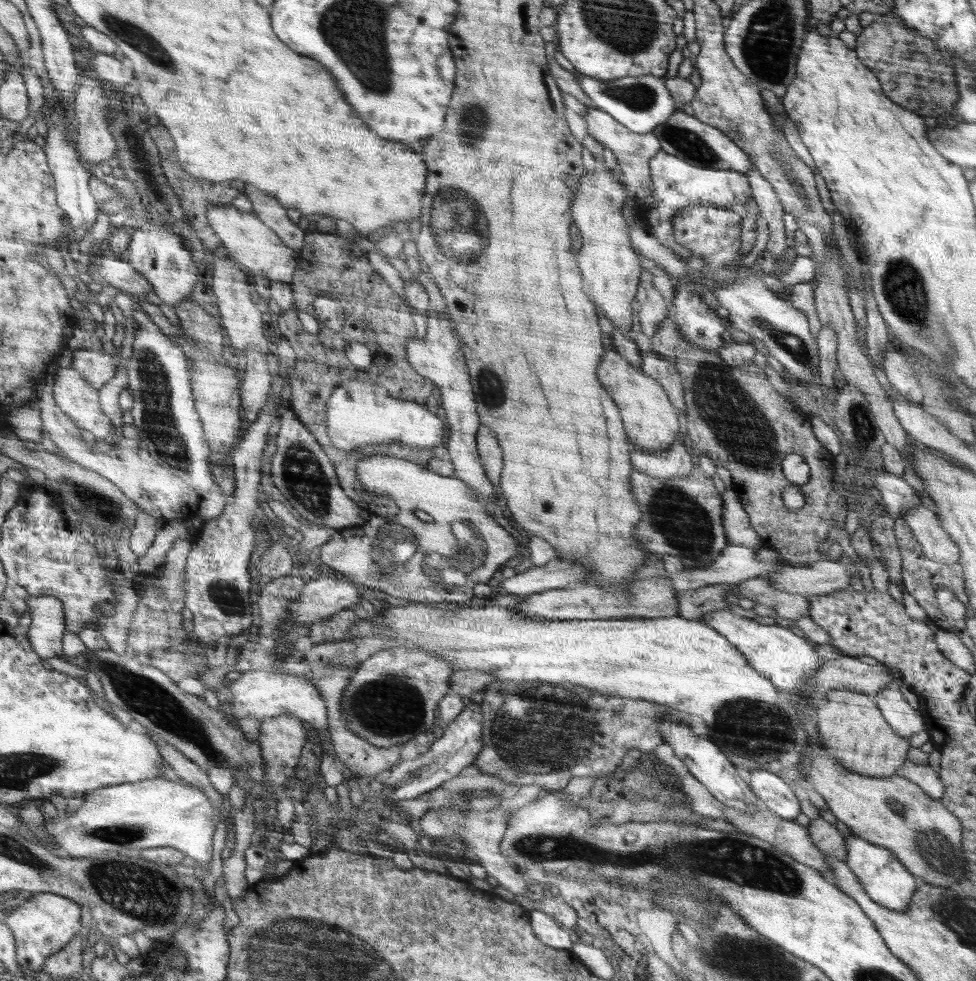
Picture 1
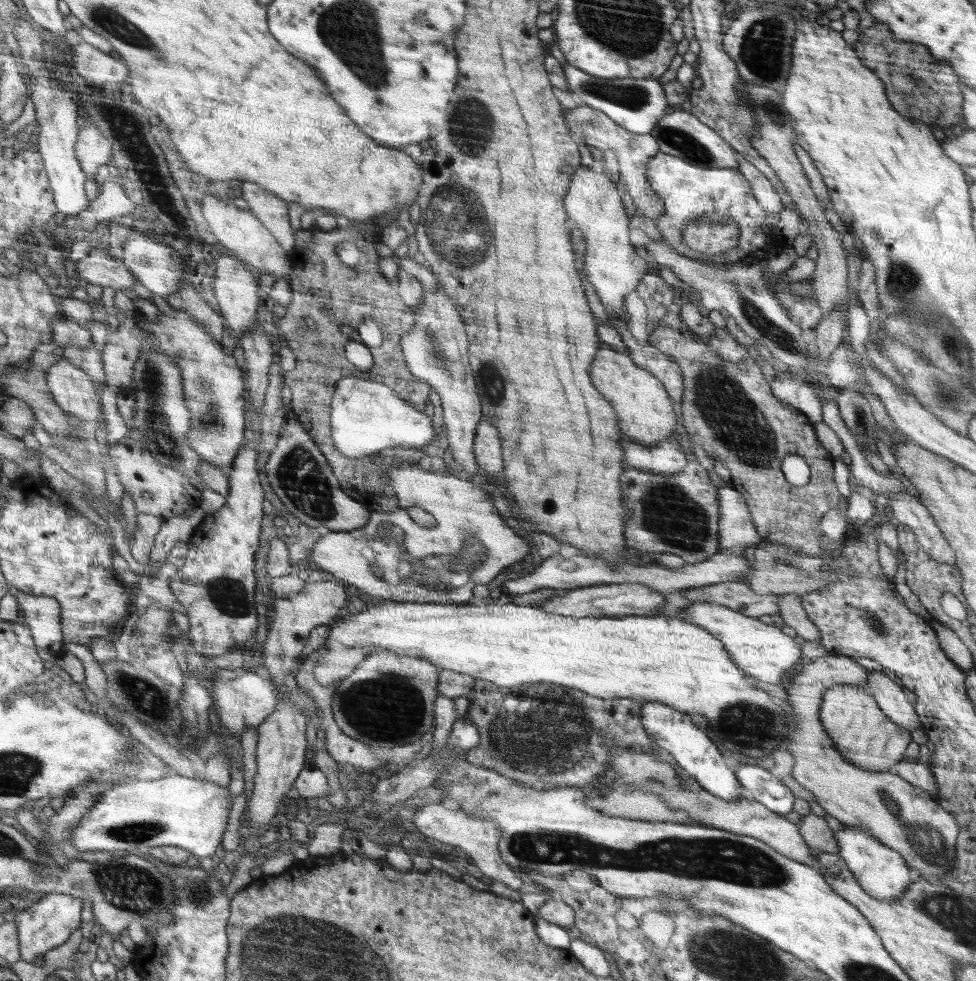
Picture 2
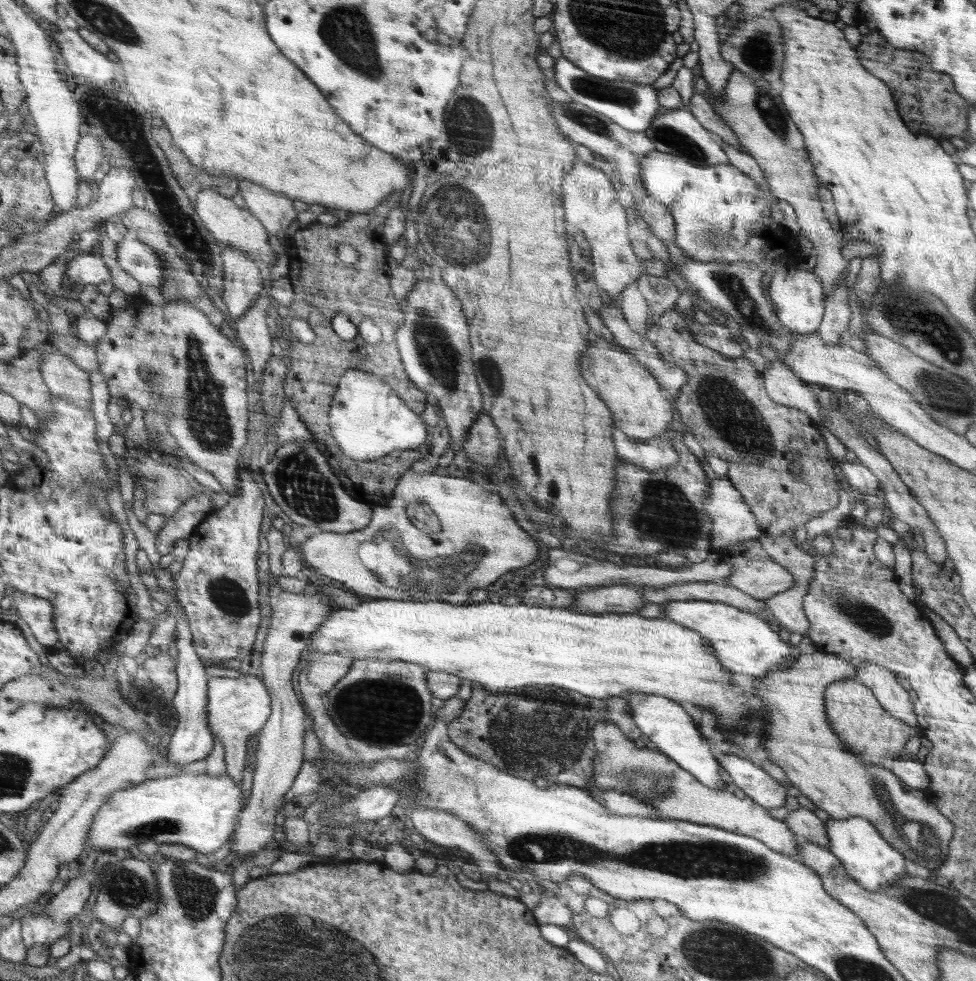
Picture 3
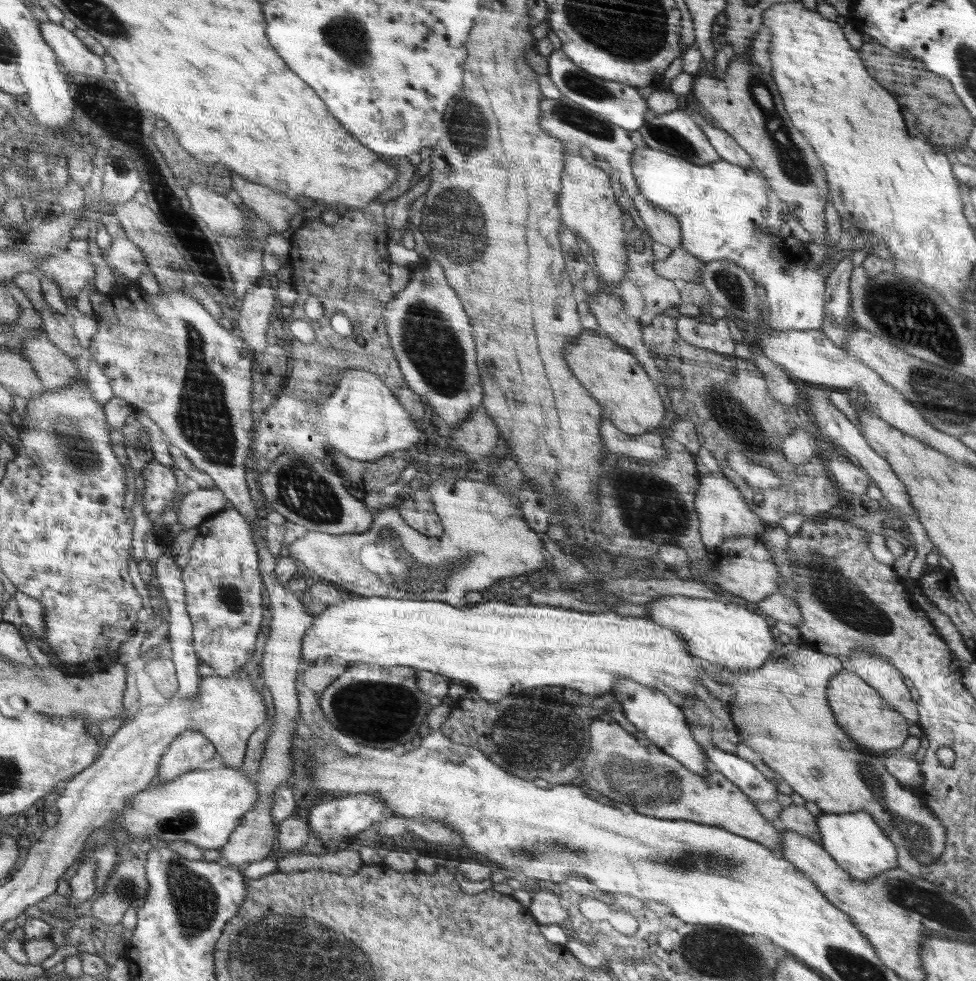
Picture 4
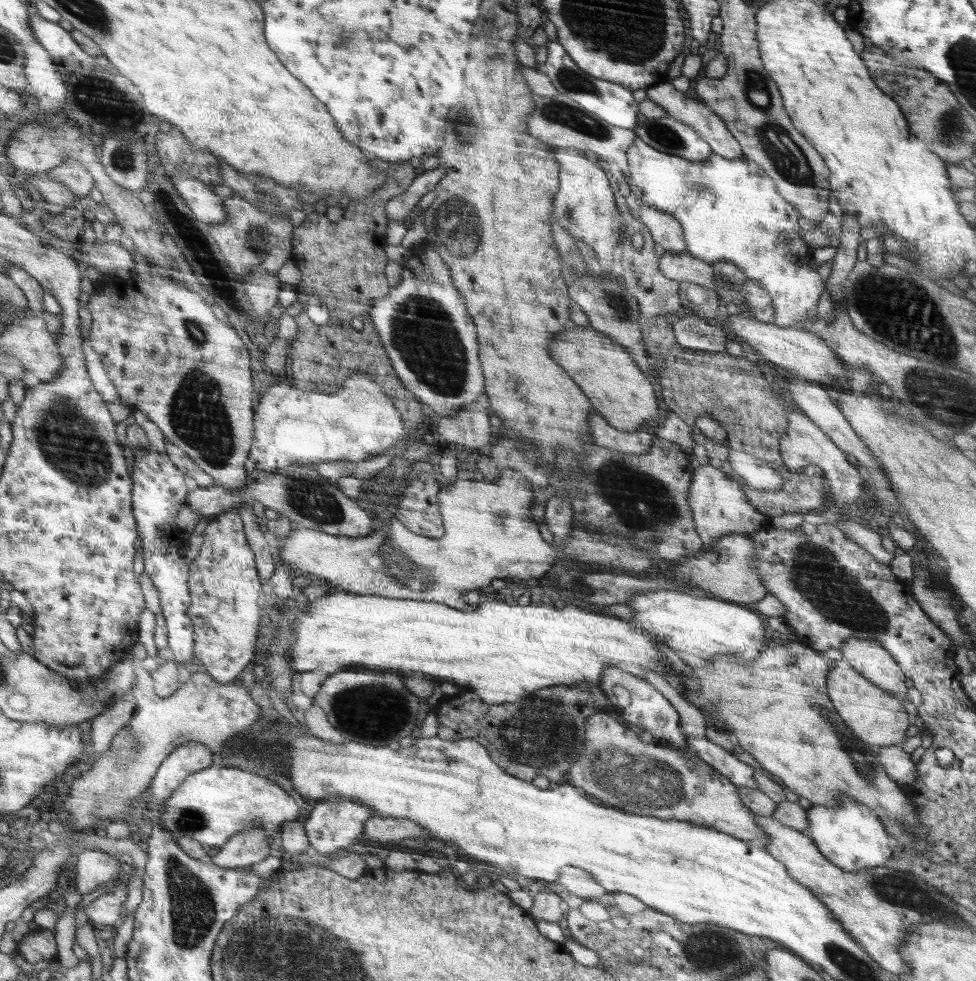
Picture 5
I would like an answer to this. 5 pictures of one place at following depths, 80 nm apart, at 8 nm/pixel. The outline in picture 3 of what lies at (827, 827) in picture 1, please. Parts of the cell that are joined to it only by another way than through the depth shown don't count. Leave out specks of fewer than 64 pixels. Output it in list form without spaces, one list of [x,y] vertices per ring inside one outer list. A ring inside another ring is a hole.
[[[800,807],[798,810],[792,810],[783,821],[789,824],[789,828],[799,839],[823,847],[830,844],[825,822],[806,808]]]

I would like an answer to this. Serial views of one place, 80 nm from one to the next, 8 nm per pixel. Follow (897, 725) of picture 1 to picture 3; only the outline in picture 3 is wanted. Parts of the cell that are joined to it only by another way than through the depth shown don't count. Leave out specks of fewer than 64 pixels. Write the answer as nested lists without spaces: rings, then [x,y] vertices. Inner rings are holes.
[[[866,662],[858,667],[854,677],[858,682],[864,683],[864,686],[871,687],[884,710],[910,726],[918,725],[918,713],[908,691],[896,681],[896,673],[877,664]]]

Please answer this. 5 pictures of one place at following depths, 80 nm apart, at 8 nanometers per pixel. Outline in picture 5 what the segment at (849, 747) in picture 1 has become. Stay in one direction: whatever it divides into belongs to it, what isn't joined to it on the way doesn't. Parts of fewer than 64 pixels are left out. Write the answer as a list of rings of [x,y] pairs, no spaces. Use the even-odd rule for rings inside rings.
[[[843,659],[836,661],[836,666],[828,674],[827,693],[843,721],[860,740],[879,747],[901,745],[900,740],[910,726],[903,699],[892,696],[871,679],[864,678],[851,663]]]

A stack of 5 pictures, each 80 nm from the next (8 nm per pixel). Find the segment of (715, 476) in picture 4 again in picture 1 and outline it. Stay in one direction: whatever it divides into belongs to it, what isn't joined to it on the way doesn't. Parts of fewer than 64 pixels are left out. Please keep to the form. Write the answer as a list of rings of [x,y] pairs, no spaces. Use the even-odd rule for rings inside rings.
[[[726,489],[723,494],[723,527],[728,544],[757,547],[762,545],[763,538],[751,525],[750,515],[742,499],[733,489]]]

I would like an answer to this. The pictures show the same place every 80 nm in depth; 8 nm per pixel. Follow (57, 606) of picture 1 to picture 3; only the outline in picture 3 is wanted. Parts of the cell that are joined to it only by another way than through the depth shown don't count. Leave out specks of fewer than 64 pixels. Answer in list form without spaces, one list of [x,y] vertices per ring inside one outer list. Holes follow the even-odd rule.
[[[20,590],[14,593],[14,597],[20,617],[29,624],[38,642],[46,648],[62,646],[55,625],[54,602]]]

